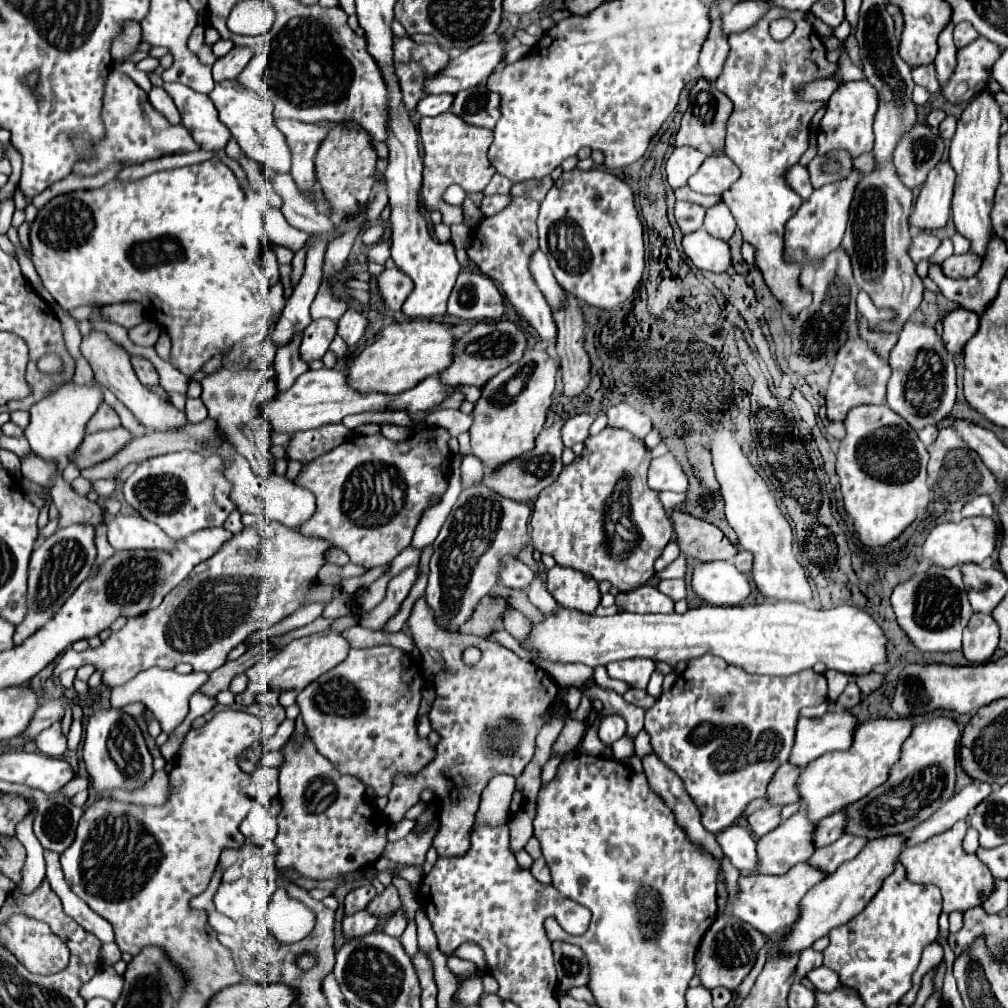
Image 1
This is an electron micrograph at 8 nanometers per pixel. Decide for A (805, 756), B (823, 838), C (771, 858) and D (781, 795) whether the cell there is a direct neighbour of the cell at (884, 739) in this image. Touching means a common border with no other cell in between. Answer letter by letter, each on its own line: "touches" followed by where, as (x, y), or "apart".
A: touches (834, 750)
B: touches (829, 815)
C: touches (807, 817)
D: touches (796, 784)

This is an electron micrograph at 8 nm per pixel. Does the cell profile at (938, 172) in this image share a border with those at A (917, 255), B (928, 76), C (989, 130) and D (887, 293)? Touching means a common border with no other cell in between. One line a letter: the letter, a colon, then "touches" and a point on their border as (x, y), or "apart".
A: touches (924, 231)
B: apart
C: touches (953, 187)
D: touches (911, 212)

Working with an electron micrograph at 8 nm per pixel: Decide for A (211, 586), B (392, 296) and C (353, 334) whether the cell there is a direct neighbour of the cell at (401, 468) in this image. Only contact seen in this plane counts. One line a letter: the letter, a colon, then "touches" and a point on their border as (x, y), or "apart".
A: touches (315, 536)
B: apart
C: apart

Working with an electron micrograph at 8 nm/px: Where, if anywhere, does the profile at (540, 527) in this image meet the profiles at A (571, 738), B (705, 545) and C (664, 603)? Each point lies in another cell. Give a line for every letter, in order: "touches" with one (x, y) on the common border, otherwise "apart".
A: apart
B: touches (672, 527)
C: touches (632, 588)

